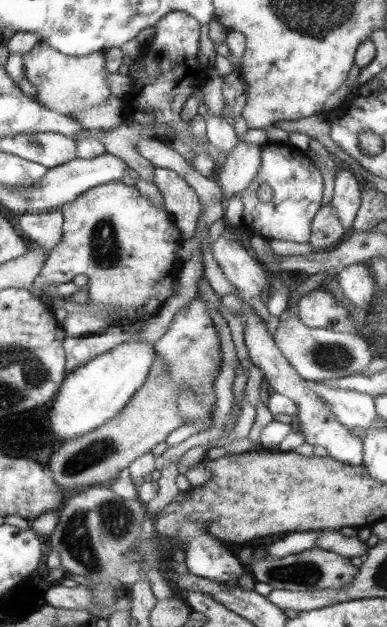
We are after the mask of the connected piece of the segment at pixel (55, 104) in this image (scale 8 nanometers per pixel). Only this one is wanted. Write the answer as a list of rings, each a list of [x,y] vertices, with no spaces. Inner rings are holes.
[[[39,41],[30,51],[22,55],[25,79],[37,89],[37,101],[45,109],[71,117],[72,113],[93,109],[111,98],[107,84],[105,53],[103,51],[81,58],[69,57],[55,50],[50,44]]]

